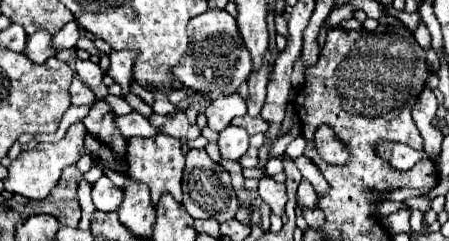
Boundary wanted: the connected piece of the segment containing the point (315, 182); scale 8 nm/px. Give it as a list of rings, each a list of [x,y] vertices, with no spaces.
[[[300,156],[300,158],[296,158],[294,162],[296,162],[298,170],[302,172],[302,176],[314,186],[314,190],[316,190],[318,194],[324,196],[324,194],[330,192],[330,184],[326,182],[326,178],[320,174],[320,170],[316,168],[316,164],[314,164],[312,160],[308,160],[306,156]]]

